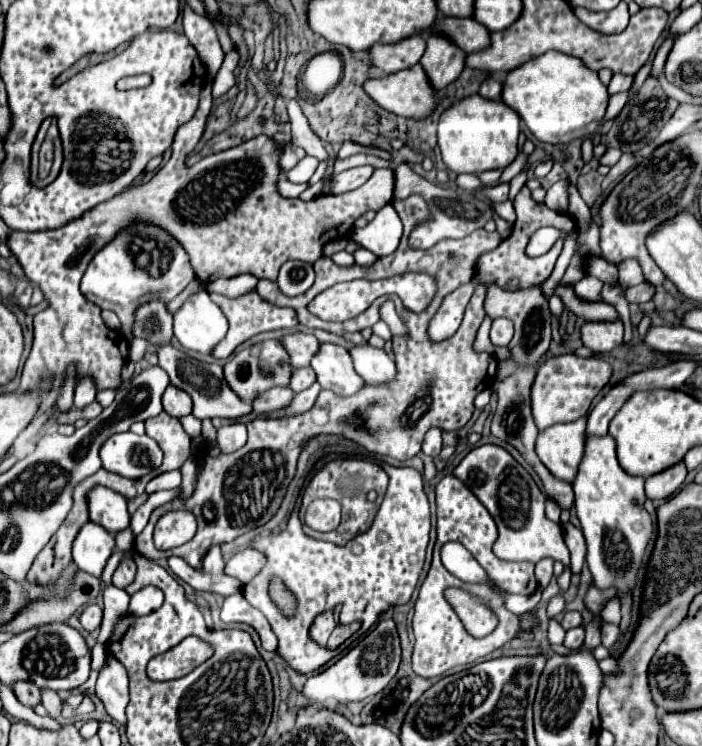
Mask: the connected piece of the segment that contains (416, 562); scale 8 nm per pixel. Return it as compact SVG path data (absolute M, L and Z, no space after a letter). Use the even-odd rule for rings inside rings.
M383 463L383 469L389 475L385 499L377 511L373 525L365 533L357 535L353 543L337 547L333 543L305 535L297 511L291 511L287 527L283 531L261 531L249 543L249 547L261 551L267 557L267 563L249 583L243 585L243 595L271 623L275 635L279 637L276 649L279 657L301 675L315 673L330 659L349 648L352 642L364 633L366 635L371 625L374 625L381 613L385 613L389 607L405 605L411 599L413 589L419 581L431 529L430 507L423 491L423 477L413 467L391 467ZM273 575L281 577L287 587L295 587L293 593L299 601L299 607L293 619L283 617L269 601L267 587ZM337 603L343 605L342 624L359 620L363 621L363 625L353 637L337 649L330 650L311 641L309 627L321 611L335 609Z

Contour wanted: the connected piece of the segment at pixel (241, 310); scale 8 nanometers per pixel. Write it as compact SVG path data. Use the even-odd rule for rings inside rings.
M253 291L253 293L247 293L247 295L239 297L239 299L227 299L227 297L223 297L223 295L211 293L211 299L221 307L223 315L225 315L227 321L229 321L229 331L227 331L227 335L223 337L223 341L221 341L221 343L213 349L213 353L211 353L215 359L227 359L243 341L251 339L251 337L257 335L257 333L273 331L273 329L289 329L289 327L299 325L297 315L295 315L293 309L279 309L279 307L275 307L275 305L269 305L269 303L265 303L255 291Z

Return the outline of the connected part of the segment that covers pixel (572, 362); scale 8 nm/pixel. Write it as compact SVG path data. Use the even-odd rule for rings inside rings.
M565 353L565 355L555 355L545 359L531 389L533 417L537 427L547 429L555 423L571 423L583 417L589 411L593 397L609 383L611 375L613 375L611 365L599 357L585 359L573 353Z

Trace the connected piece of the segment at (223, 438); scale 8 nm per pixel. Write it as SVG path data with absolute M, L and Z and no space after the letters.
M231 423L217 429L217 445L223 453L233 453L247 441L247 429L243 423Z

